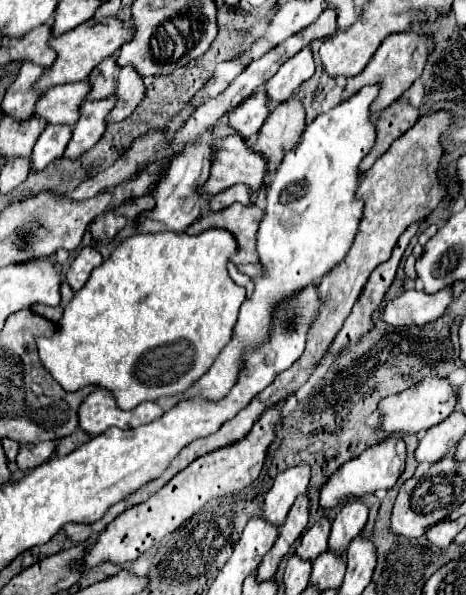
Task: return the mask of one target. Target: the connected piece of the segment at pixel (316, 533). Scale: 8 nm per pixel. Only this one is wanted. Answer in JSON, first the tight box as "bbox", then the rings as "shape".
{"bbox":[295,518,331,562],"shape":[[[321,518],[313,528],[309,528],[301,536],[301,542],[299,542],[295,554],[301,560],[311,560],[313,562],[317,556],[321,556],[327,550],[329,530],[331,530],[331,522],[327,518]]]}

